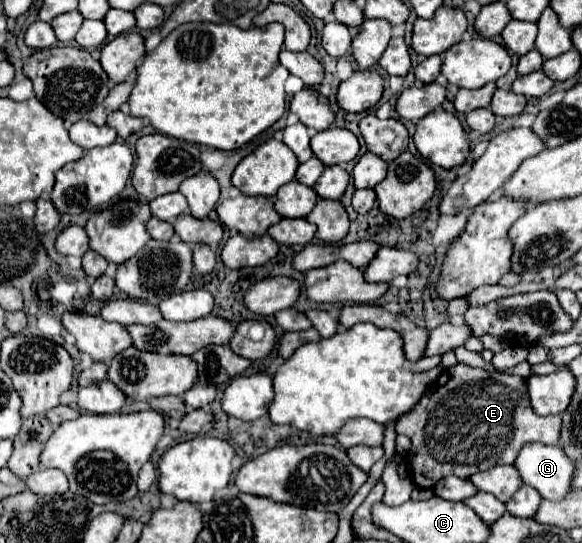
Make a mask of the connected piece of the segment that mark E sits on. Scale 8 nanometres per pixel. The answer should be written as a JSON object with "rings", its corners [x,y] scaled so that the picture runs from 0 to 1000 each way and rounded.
{"rings":[[[787,669],[773,680],[763,680],[729,724],[711,757],[684,772],[680,797],[704,805],[708,823],[698,834],[698,849],[704,860],[708,886],[715,890],[715,897],[735,901],[735,890],[746,893],[749,886],[770,875],[804,882],[811,871],[835,867],[845,856],[880,856],[887,834],[897,827],[900,816],[924,812],[935,820],[955,820],[962,808],[962,764],[928,768],[914,757],[900,694],[869,687],[835,687],[828,680],[811,680],[804,672]]]}

